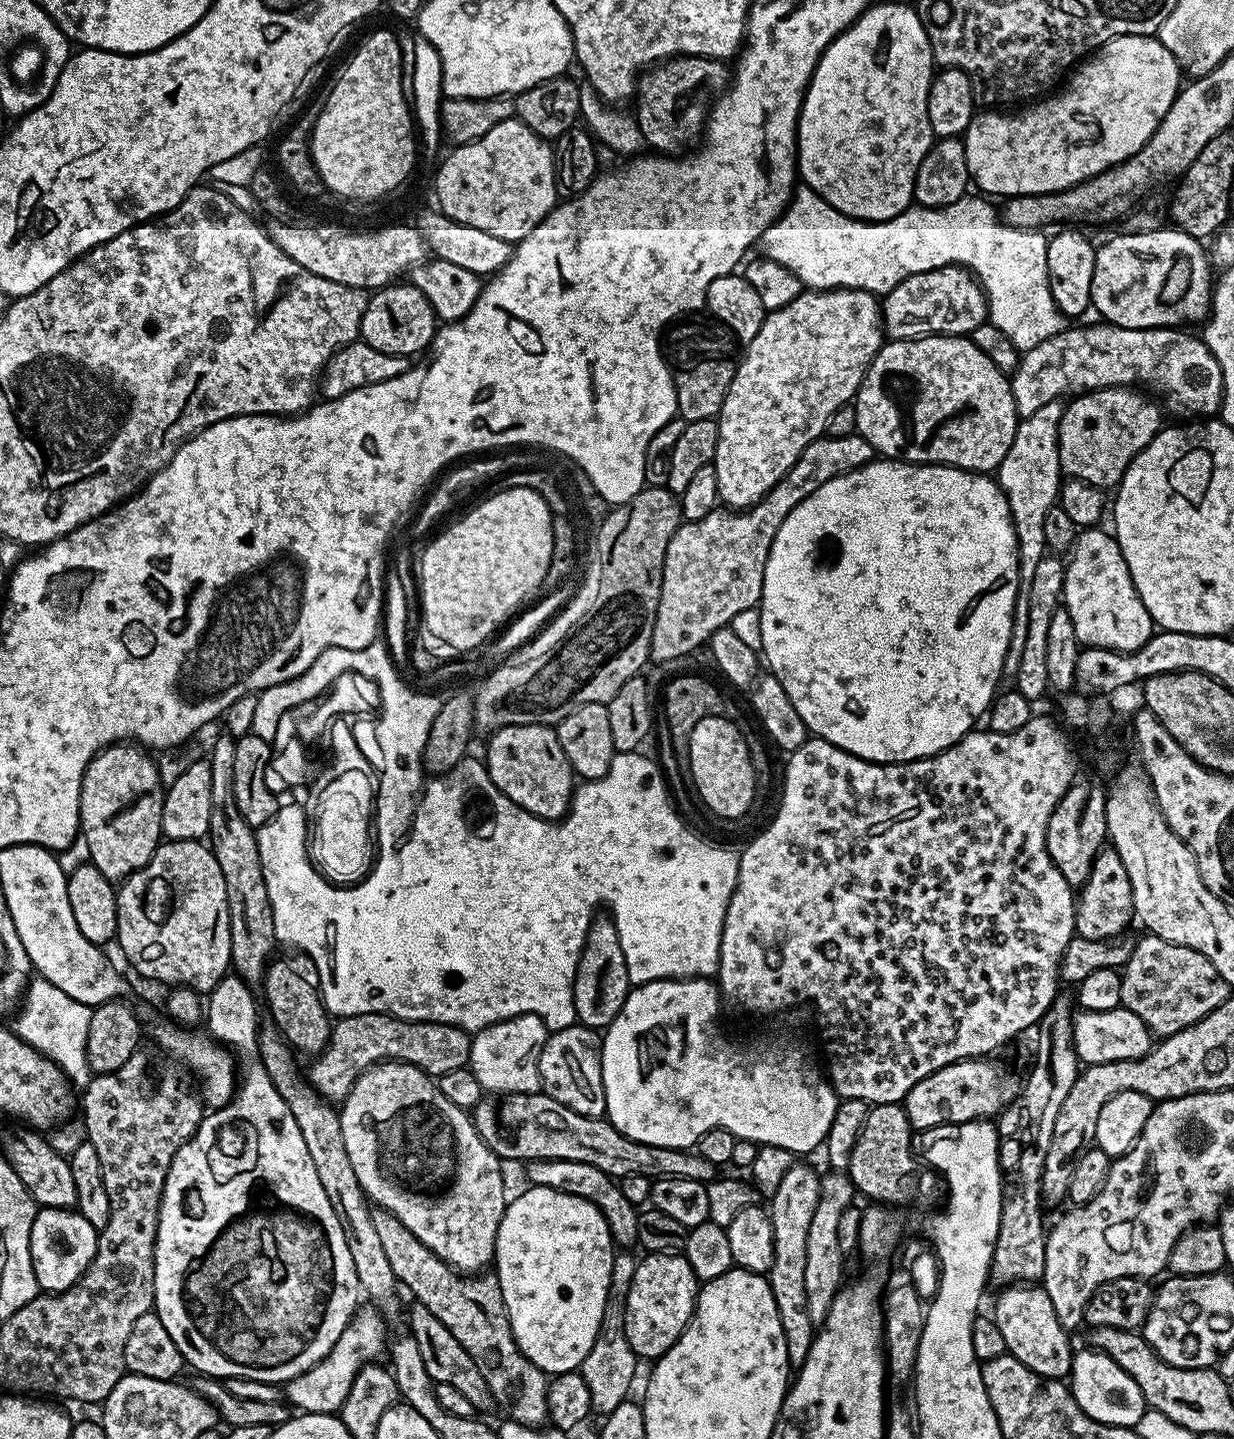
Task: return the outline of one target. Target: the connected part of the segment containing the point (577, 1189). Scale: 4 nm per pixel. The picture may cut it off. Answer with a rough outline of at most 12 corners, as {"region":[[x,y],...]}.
{"region":[[534,1160],[529,1185],[594,1202],[612,1243],[636,1244],[637,1205],[590,1162]]}

